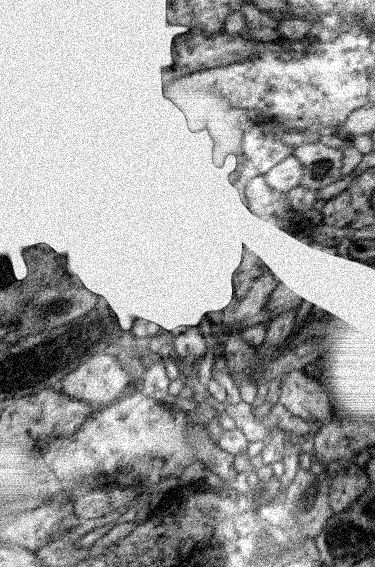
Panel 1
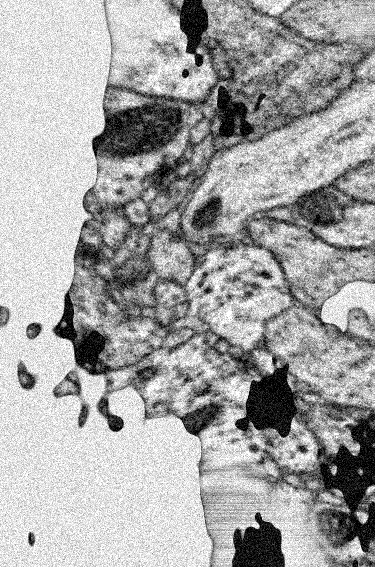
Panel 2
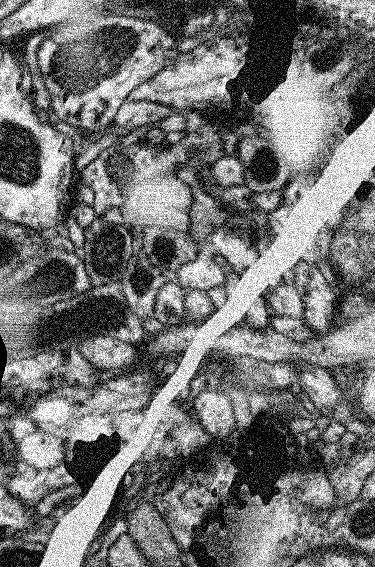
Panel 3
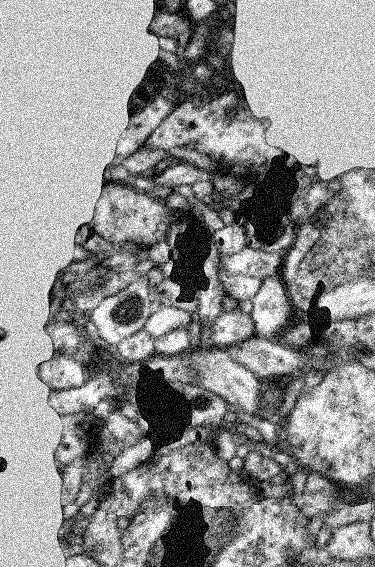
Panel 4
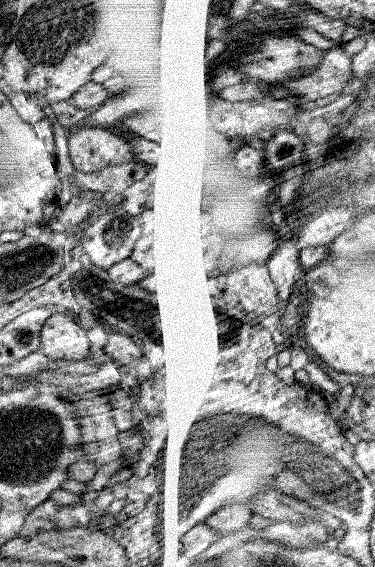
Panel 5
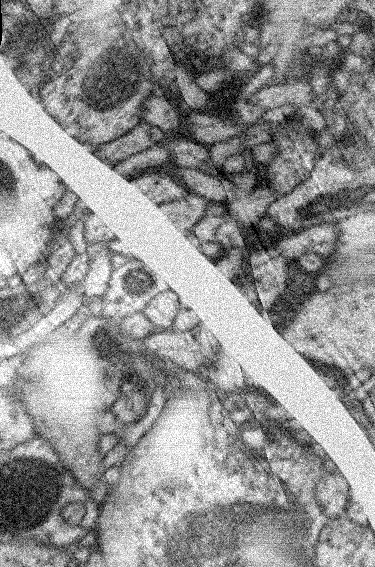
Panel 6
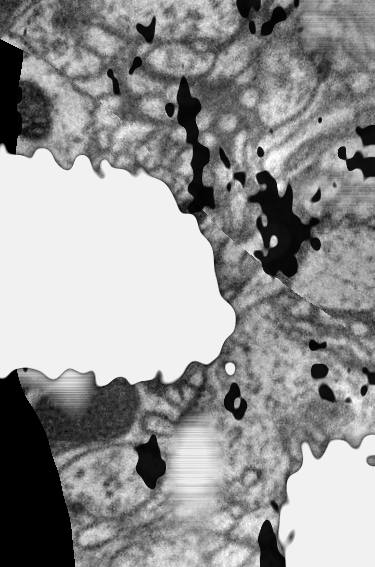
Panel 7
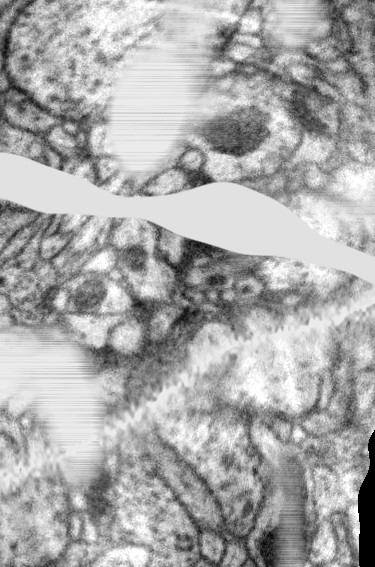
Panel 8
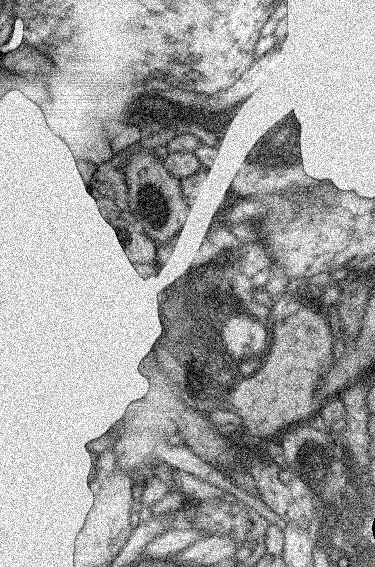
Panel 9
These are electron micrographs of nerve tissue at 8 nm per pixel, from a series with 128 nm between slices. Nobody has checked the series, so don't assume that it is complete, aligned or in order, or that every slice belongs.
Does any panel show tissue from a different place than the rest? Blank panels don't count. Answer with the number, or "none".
2

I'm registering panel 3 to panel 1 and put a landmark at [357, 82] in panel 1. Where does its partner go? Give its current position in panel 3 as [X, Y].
[296, 60]

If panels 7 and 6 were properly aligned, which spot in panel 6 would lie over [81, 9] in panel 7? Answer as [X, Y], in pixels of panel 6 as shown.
[120, 78]

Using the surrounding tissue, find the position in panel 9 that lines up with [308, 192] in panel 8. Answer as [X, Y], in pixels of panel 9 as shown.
[356, 206]

